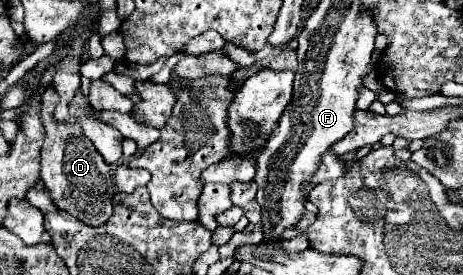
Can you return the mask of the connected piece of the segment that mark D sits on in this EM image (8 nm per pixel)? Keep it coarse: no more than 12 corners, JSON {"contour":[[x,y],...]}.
{"contour":[[43,94],[39,180],[87,226],[113,214],[111,166]]}

